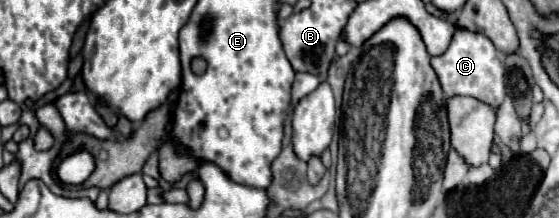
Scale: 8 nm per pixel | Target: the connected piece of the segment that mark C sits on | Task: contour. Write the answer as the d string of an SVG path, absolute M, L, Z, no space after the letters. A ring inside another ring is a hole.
M457 27L449 49L445 53L441 53L441 57L433 57L431 65L437 71L443 93L447 97L469 95L469 97L475 97L483 103L493 105L493 107L499 107L503 103L503 97L505 97L505 69L503 69L503 63L497 57L495 45L485 35Z

